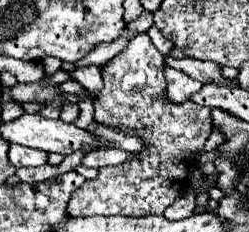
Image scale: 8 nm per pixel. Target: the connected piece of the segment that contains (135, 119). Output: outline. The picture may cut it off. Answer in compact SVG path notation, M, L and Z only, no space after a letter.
M145 32L137 34L121 54L109 60L103 72L103 90L93 100L93 118L107 128L129 128L147 148L133 152L133 160L125 160L125 164L99 168L93 180L85 180L81 188L73 192L67 204L67 216L163 214L187 188L191 156L203 150L213 128L211 108L193 104L191 100L181 104L169 102L165 96L163 68L165 58Z

